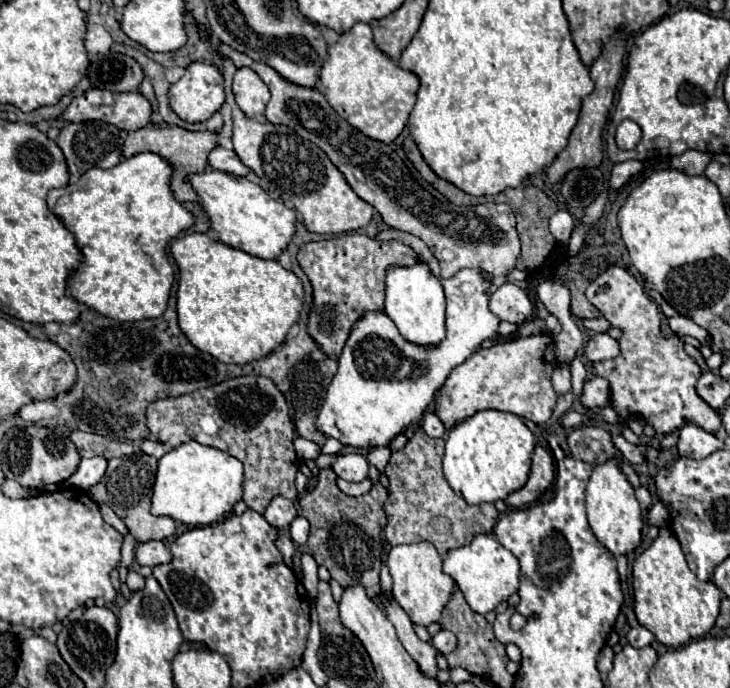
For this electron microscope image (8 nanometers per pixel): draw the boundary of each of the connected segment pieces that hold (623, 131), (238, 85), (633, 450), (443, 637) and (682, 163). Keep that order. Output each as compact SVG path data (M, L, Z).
M624 120L624 122L618 124L616 144L618 144L618 148L622 148L622 150L632 150L632 148L638 144L640 136L642 136L640 126L638 126L636 122L632 122L632 120Z
M236 70L234 96L236 96L236 104L246 114L246 118L264 114L266 102L270 98L268 88L260 82L260 78L256 78L252 70Z
M622 434L612 436L612 444L614 444L614 448L622 454L622 458L628 460L630 464L640 464L640 462L644 460L644 456L642 456L642 452L638 450L638 446L626 442L626 438L624 438Z
M440 630L438 634L432 636L432 646L442 654L450 654L456 648L456 636L448 630Z
M686 150L680 156L674 156L674 170L680 170L684 174L694 174L694 176L702 176L706 164L712 160L710 154L698 152L698 150Z

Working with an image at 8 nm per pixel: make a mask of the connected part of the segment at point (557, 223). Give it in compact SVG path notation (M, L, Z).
M560 210L550 218L550 232L558 242L568 244L572 230L574 230L574 218L568 212Z

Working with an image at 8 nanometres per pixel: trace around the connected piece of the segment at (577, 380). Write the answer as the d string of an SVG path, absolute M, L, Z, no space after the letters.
M572 358L572 362L570 362L570 374L572 374L572 390L578 396L580 390L582 390L582 386L584 386L584 382L586 382L586 368L584 368L584 364L578 358Z

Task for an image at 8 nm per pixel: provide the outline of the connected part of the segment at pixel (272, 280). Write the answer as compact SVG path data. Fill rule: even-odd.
M186 234L170 244L170 252L178 264L178 326L198 350L214 356L224 364L248 364L272 352L298 320L304 290L300 278L284 270L276 260L262 260L242 250L212 240L210 234Z

